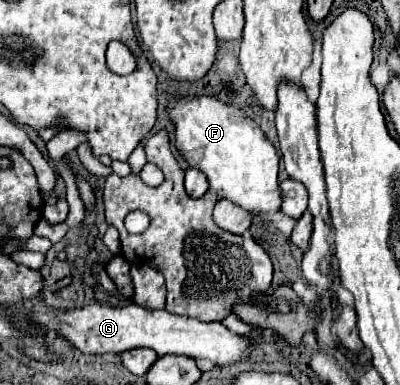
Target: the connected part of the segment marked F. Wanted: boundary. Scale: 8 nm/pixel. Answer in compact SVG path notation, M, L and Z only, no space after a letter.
M213 96L171 102L169 114L175 124L175 146L191 166L185 172L185 190L191 198L201 198L207 190L217 192L221 198L243 206L259 222L267 222L271 212L281 210L283 192L277 180L279 154L253 120L239 108L223 104Z

